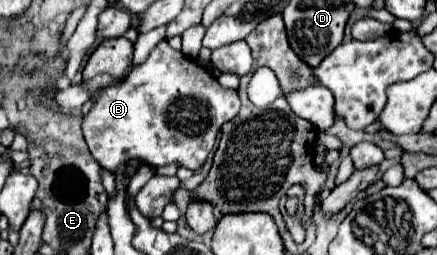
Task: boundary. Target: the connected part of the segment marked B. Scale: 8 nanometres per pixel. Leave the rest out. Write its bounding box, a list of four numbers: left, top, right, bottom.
[82,40,240,172]

